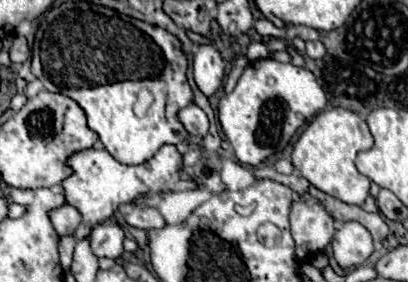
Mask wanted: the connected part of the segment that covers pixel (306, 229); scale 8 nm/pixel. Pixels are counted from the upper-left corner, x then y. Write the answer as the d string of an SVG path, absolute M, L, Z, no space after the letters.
M299 200L291 206L291 234L295 240L295 254L299 260L309 260L325 250L335 234L335 226L331 216L319 208L319 204L311 204L311 200Z

